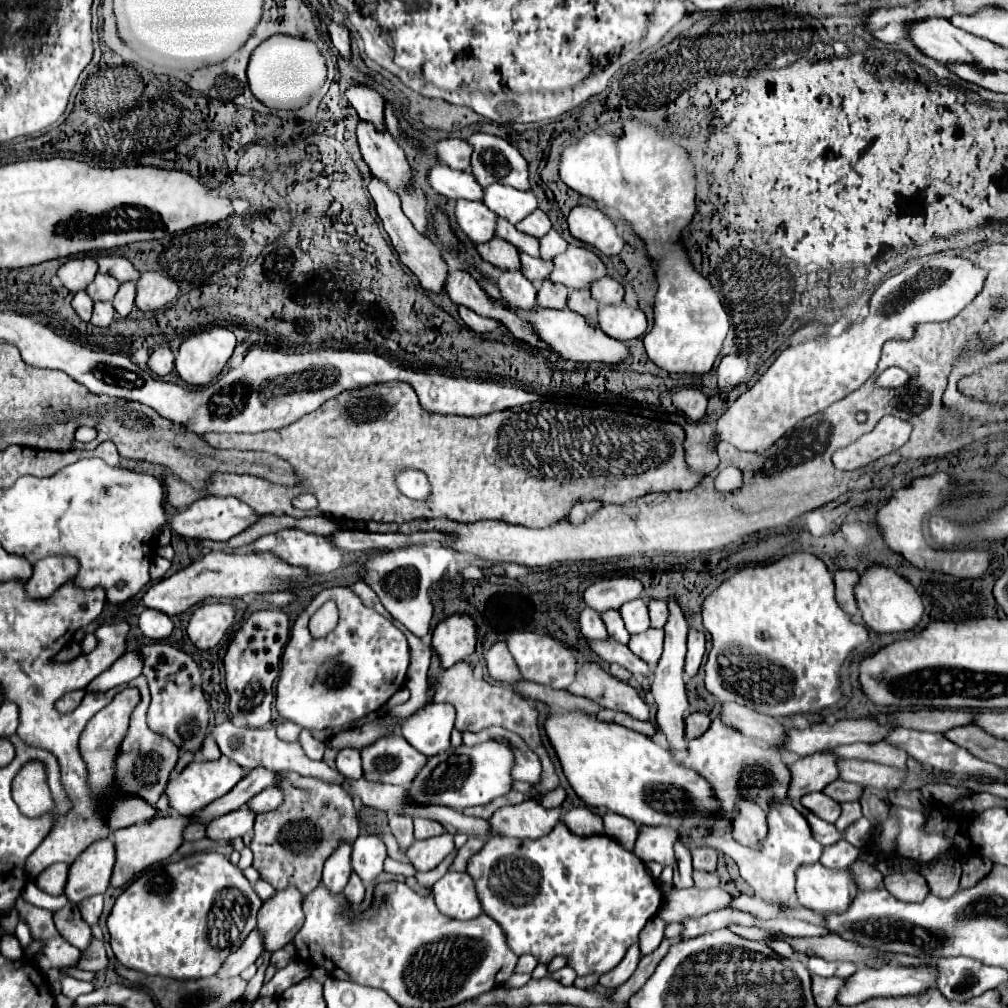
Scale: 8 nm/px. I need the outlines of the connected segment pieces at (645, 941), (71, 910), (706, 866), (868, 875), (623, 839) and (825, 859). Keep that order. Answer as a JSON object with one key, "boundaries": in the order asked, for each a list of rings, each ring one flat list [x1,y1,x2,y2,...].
{"boundaries":[[[659,916,651,918,651,922,647,922,645,930,639,936,639,948,641,948,641,954,643,956,645,954,651,954,661,944,663,930,665,930,665,922]],[[67,904,65,908,57,910,53,914,55,926,59,930,59,934,63,938,67,938,67,942,71,942,73,946,77,946,79,950,85,950,91,942,91,928,89,924,81,918,79,908,75,904]],[[695,848,693,850,693,868,705,870,705,872,715,872,717,866,717,852,713,848]],[[857,862,853,868,853,876,859,884,859,890,871,890,871,888,877,888,879,882,883,880,883,876,879,874,879,870,867,862]],[[607,812,603,816,605,822,605,834,609,838,615,838,625,850,633,850,635,848,635,840,637,840,637,830,639,826,635,822,631,822,629,818,623,818,615,812]],[[837,842,829,848,823,848,821,864,827,868,847,868,857,858,857,854,859,854,859,850,855,846,851,846,849,842]]]}

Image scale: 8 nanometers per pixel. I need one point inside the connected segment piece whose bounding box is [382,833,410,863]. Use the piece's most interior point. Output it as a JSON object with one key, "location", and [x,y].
{"location":[391,844]}

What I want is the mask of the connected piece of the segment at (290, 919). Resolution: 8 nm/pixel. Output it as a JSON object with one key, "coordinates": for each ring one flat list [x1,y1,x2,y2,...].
{"coordinates":[[295,888,277,892,263,902,257,914,257,930,263,934,265,950,275,952,289,944,303,926,303,896]]}

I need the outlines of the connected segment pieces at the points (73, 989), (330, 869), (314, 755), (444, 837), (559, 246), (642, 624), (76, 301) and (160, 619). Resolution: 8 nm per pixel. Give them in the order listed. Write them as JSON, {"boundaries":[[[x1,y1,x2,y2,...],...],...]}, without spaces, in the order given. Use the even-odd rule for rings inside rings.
{"boundaries":[[[63,976,63,978,61,978,61,992,63,992,67,998,71,998,71,1000,75,1000,77,996,87,994,87,992,91,992,91,990,93,990,93,984,91,984,91,982,75,980,75,978,71,978,71,976]],[[339,842,335,854,331,854,331,858,327,858,325,862,321,882,333,892,341,892,349,880,349,874,351,874,351,844]],[[307,730,301,732,301,736,299,736,299,744,303,746,305,754,307,754,311,760,321,760,321,758,323,758,325,744,323,744,321,740,315,740]],[[443,832,435,838,427,838,427,840,421,840,421,842,415,840,407,848,407,856,411,858,417,872,427,872,427,870,433,870,453,850,455,850,453,836,449,832]],[[551,230,547,236,543,236,541,240,541,258,543,260,553,260,555,256,563,254,563,250,567,250,567,242,561,238,559,232]],[[641,598,631,600,631,602,623,604,619,608,619,612,625,620,625,628,629,630,629,634,641,634,649,628,649,614,647,614,645,600,641,600]],[[77,292,73,298,73,310,75,314,83,320,89,322,91,320,91,312,93,312,93,300,89,298,87,292]],[[147,608,141,616,139,616,139,628,147,638,153,640,163,640,173,632,173,622,167,614,159,612,159,610,151,610]]]}

